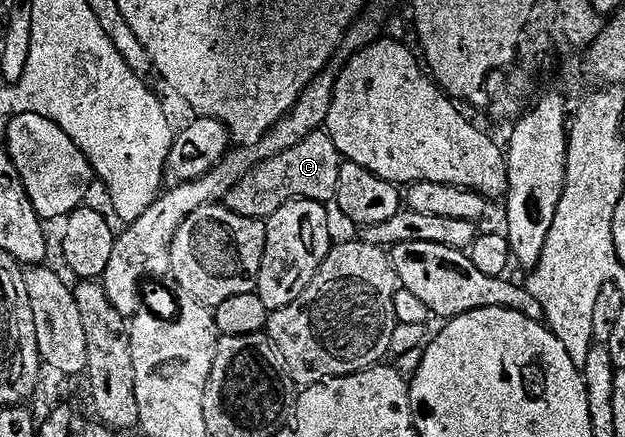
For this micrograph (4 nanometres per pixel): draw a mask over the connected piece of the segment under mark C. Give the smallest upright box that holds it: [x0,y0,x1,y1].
[224,130,342,221]

